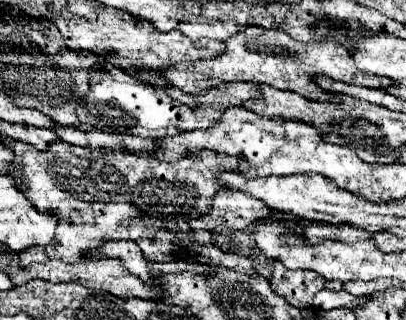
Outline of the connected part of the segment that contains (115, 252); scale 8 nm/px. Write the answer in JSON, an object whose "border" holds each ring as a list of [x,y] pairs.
{"border":[[[123,240],[109,242],[109,244],[105,244],[105,248],[101,248],[101,256],[89,256],[87,262],[99,262],[99,260],[107,260],[107,258],[119,258],[131,274],[137,274],[141,280],[145,280],[149,284],[149,270],[151,270],[153,262],[143,258],[143,254],[135,242],[123,242]]]}

